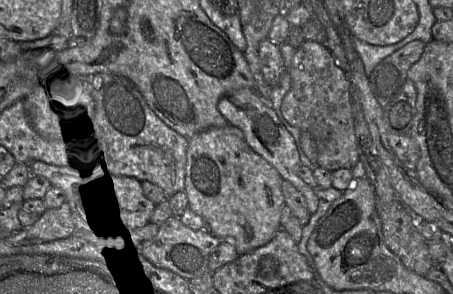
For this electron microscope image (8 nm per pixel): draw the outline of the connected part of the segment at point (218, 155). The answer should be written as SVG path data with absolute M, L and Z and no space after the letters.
M231 125L213 127L188 139L184 192L188 208L201 216L208 229L219 240L233 242L238 255L269 243L281 230L285 215L284 179L278 170L257 154L246 142L242 131Z

